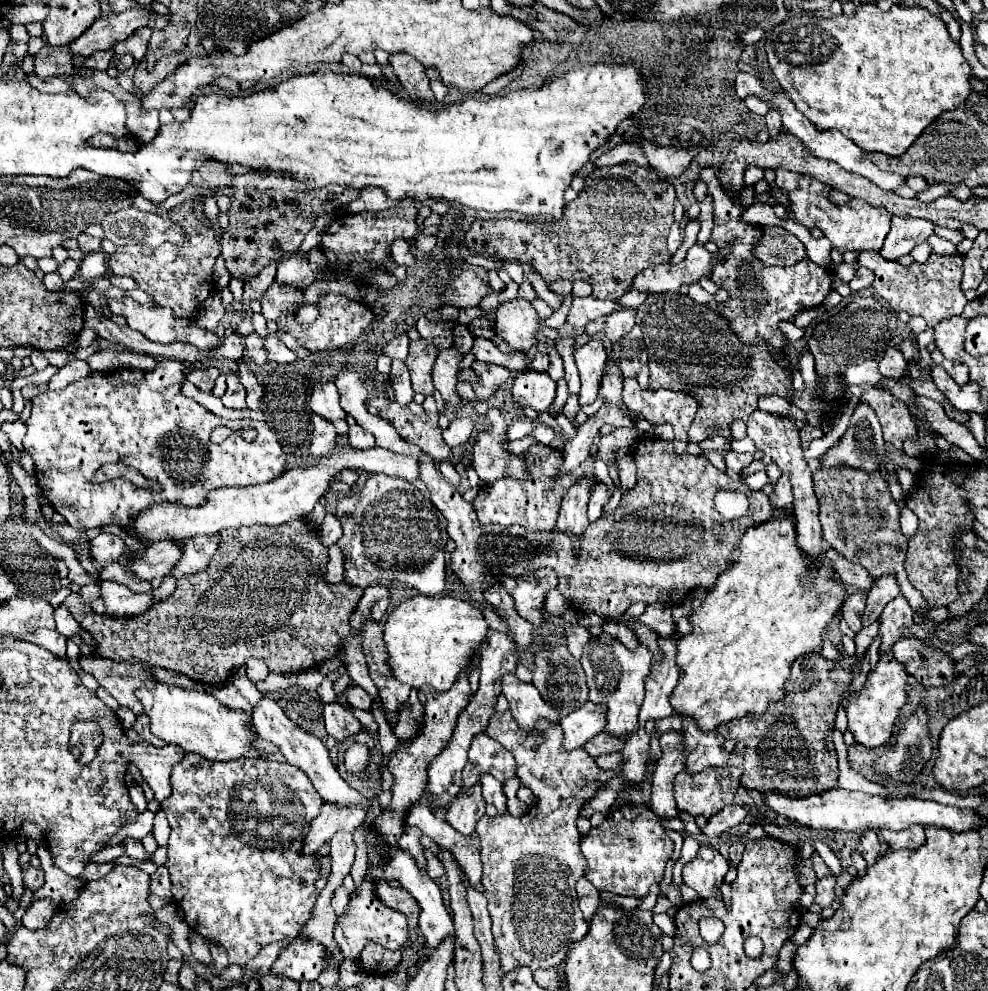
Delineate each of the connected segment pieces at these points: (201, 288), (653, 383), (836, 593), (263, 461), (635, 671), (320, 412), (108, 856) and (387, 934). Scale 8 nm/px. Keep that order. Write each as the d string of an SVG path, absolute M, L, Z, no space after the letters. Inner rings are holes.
M197 196L187 198L185 202L177 204L169 212L169 218L175 224L179 224L189 238L183 246L169 244L169 242L161 244L159 248L149 248L145 244L127 244L127 246L119 246L115 254L107 258L107 266L113 274L131 276L143 292L151 294L155 306L161 306L161 308L167 306L173 310L175 318L187 318L187 320L193 320L197 316L203 302L213 292L213 264L221 254L219 232L227 230L227 214L223 212L219 212L217 216L219 230L215 230L209 220L207 222L199 220L193 212L195 200Z
M663 292L659 296L651 294L637 308L637 324L643 330L643 340L649 352L649 388L683 390L703 402L689 428L691 442L703 442L711 432L729 438L731 424L735 420L747 422L747 418L757 410L757 396L761 392L785 396L787 384L791 380L791 372L775 364L769 348L763 348L763 344L759 344L757 348L747 348L735 334L729 332L729 324L725 322L727 320L721 320L721 316L707 304L697 304L689 296L683 296L679 292Z
M791 514L747 528L727 570L717 576L717 582L709 588L701 608L691 612L691 632L677 640L675 662L679 666L679 682L669 698L675 714L695 718L703 732L711 732L723 722L739 720L747 714L763 714L769 700L781 700L783 684L789 678L793 660L801 654L821 650L821 634L841 608L845 588L841 582L833 580L831 574L833 568L825 558L819 558L819 564L815 566L807 566L807 558L795 542Z
M165 358L153 370L115 368L81 378L57 392L43 392L31 400L33 410L23 446L35 462L35 476L43 496L69 526L117 524L129 528L137 514L157 502L203 506L211 490L263 484L285 472L285 452L267 422L255 422L257 438L245 442L235 430L253 422L215 416L181 394L183 380L183 364ZM215 426L227 426L233 434L225 442L213 444L211 430ZM107 462L123 462L137 468L145 478L159 480L161 492L151 494L123 478L91 484L93 474Z
M603 632L599 636L593 636L585 644L581 654L581 664L587 674L589 700L603 702L607 706L607 732L615 732L615 736L633 734L635 728L639 728L637 716L645 696L645 678L647 672L651 672L653 664L649 648L639 644L637 650L629 650L611 634Z
M333 382L317 384L315 390L313 390L313 396L311 396L311 404L309 406L311 406L311 410L317 416L329 420L335 426L335 430L337 430L339 436L347 434L349 426L345 422L345 412L339 406L339 392L337 392L337 388L335 388Z
M115 845L107 847L99 852L96 852L89 859L89 863L101 863L101 862L111 862L116 858L125 854L125 848L122 845Z
M367 872L365 880L359 888L351 892L349 906L341 918L337 918L335 926L335 942L341 946L345 958L359 958L361 950L369 942L381 942L389 950L399 950L407 940L407 920L401 912L385 906L375 894L375 878Z

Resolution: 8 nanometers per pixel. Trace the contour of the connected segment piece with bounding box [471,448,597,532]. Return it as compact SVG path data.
M549 448L549 456L543 464L541 470L530 472L527 480L513 480L513 478L503 478L503 480L495 480L485 484L479 494L475 496L473 510L477 512L477 518L481 520L481 524L499 524L502 526L523 526L531 532L551 532L555 522L557 522L557 514L561 508L561 500L567 494L567 490L571 488L571 484L579 478L591 478L591 484L595 486L597 478L593 467L593 456L590 454L586 460L573 469L569 474L559 476L559 468L563 464L563 455L558 451Z

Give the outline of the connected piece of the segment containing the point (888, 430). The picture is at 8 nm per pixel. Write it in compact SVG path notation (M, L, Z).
M879 386L869 388L861 394L859 402L871 406L883 426L883 438L885 442L893 446L903 446L905 438L915 438L917 428L911 420L911 414L903 402L897 402L891 398L891 394Z

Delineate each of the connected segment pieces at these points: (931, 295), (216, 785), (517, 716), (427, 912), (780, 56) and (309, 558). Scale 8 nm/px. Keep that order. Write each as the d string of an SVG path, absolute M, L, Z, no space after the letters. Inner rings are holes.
M865 250L859 254L859 264L865 268L871 268L875 272L875 292L889 302L893 310L903 310L911 316L923 316L929 326L939 324L939 320L961 314L963 306L967 304L967 298L963 290L959 288L963 278L963 256L951 254L931 254L925 264L911 264L911 266L899 266L897 262L883 260L879 252Z
M185 754L183 760L173 766L171 786L173 786L171 796L161 802L161 808L167 814L167 820L169 820L169 826L171 826L165 866L171 874L173 900L183 910L183 916L185 916L185 922L189 924L189 928L193 932L201 934L205 940L221 944L227 950L229 962L235 964L235 966L245 966L251 958L255 958L259 954L259 950L263 946L267 946L271 942L297 938L297 934L301 932L305 922L313 916L313 906L315 906L315 900L319 896L319 890L317 890L315 882L317 882L319 872L321 872L319 858L315 854L313 856L303 856L303 842L305 842L305 836L307 836L307 828L309 828L311 820L321 812L321 806L323 806L323 798L313 788L307 774L303 774L303 770L299 770L299 768L287 764L287 762L279 764L279 762L271 762L271 760L233 760L233 762L207 764L207 760L203 760L201 756Z
M515 674L505 676L503 680L503 696L509 700L509 712L513 720L525 732L539 732L537 720L549 720L551 724L559 724L559 712L551 708L533 684L525 684L515 678Z
M391 848L391 864L387 864L387 868L383 872L385 872L385 878L399 880L401 886L407 892L411 892L415 896L415 900L419 902L419 908L421 908L419 928L421 928L421 932L423 932L423 936L427 940L429 952L433 952L445 938L453 938L455 936L453 920L451 920L451 914L443 906L443 898L441 898L439 886L425 872L419 872L419 868L415 868L415 860L411 860L411 856L407 856L407 852L399 852L397 848Z
M867 2L867 4L859 4L855 8L853 16L841 14L841 16L833 16L833 18L815 18L815 16L809 16L809 14L793 14L785 22L781 22L779 26L775 26L771 30L769 38L765 40L765 50L767 50L767 62L769 62L771 72L775 74L777 82L781 84L785 94L793 100L795 108L811 124L815 124L819 130L835 128L843 136L853 140L865 152L881 152L881 154L887 154L887 156L901 156L915 142L919 132L923 132L923 128L927 128L927 124L931 124L931 120L935 120L935 116L939 116L947 110L959 108L963 104L963 100L967 100L967 96L971 94L971 84L969 84L971 66L963 58L959 44L955 44L949 38L949 32L947 32L941 18L929 14L925 8L919 8L919 6L911 6L911 8L893 6L889 12L883 12L875 2Z
M293 520L293 522L287 522L287 524L281 524L281 526L259 526L253 525L250 527L240 527L239 530L223 530L221 532L221 542L219 542L219 550L217 554L213 556L213 562L211 562L211 568L207 568L201 578L197 580L177 580L177 588L175 592L159 602L159 604L153 604L147 612L139 614L139 616L133 616L133 618L117 618L117 616L101 616L101 614L93 614L89 606L81 604L79 600L79 594L71 594L63 604L69 608L69 612L73 614L73 618L95 638L97 642L97 648L95 648L95 654L101 656L101 658L109 658L109 660L115 660L119 664L145 664L145 666L163 666L165 670L171 670L171 672L177 672L177 674L185 674L189 676L191 680L197 680L201 684L211 684L211 686L221 686L227 682L231 670L243 662L247 662L247 658L261 658L267 662L269 670L291 670L291 672L301 672L301 670L309 670L309 668L317 668L321 666L327 658L335 658L339 654L339 648L343 644L343 640L351 634L351 628L349 628L349 616L351 612L355 610L357 602L361 600L363 596L363 590L361 588L351 588L349 584L341 582L341 584L327 584L323 580L323 572L327 570L327 548L319 542L319 536L313 528L309 528L305 524L305 520Z

